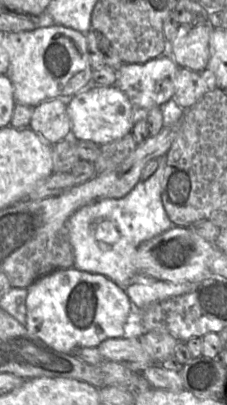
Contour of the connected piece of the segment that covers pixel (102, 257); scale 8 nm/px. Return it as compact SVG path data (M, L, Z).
M164 155L159 159L160 164L156 172L147 180L139 181L127 195L119 199L102 199L83 206L72 214L67 222L70 243L74 252L73 267L80 271L102 274L126 291L132 303L131 311L123 327L123 338L127 339L138 339L146 333L142 325L143 309L153 303L189 293L193 291L198 284L194 282L172 283L149 278L139 274L132 263L133 254L141 243L175 226L169 219L161 199L161 182L166 168L166 157Z

